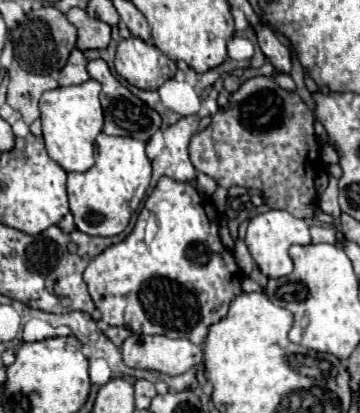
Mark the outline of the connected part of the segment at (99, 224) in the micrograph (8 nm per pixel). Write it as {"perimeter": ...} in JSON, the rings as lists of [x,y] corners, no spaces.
{"perimeter":[[[97,136],[95,164],[87,172],[69,174],[67,192],[69,206],[77,230],[91,236],[115,236],[125,230],[133,212],[139,208],[151,180],[151,162],[145,154],[145,144],[133,138]]]}

